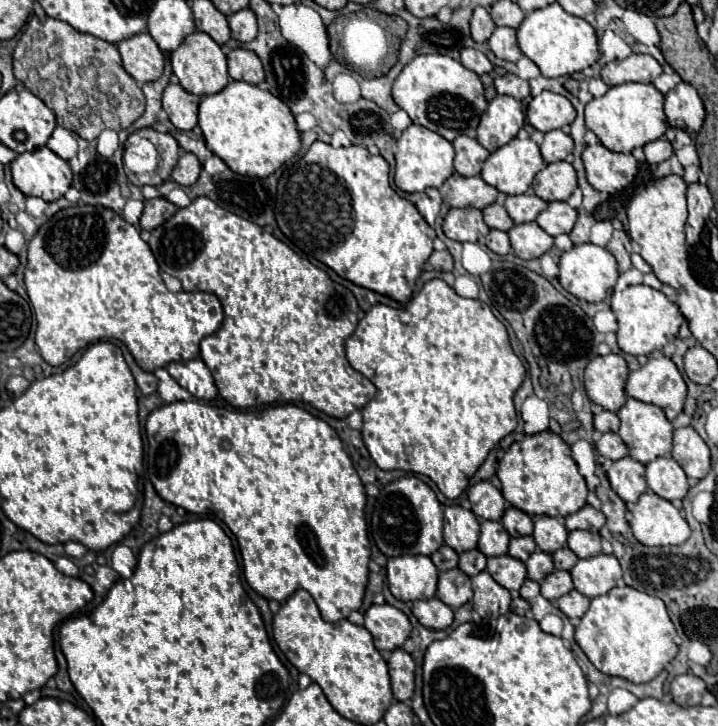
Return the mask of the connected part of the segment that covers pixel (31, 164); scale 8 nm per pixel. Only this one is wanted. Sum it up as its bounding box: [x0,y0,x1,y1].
[12,147,72,201]

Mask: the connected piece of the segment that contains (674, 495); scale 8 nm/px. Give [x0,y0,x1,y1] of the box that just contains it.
[646,457,688,501]

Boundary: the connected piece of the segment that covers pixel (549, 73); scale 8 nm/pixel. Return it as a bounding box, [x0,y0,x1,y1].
[518,3,600,77]

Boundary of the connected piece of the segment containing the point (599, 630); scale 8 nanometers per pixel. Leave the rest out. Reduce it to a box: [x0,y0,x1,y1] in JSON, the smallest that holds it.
[574,577,676,683]

